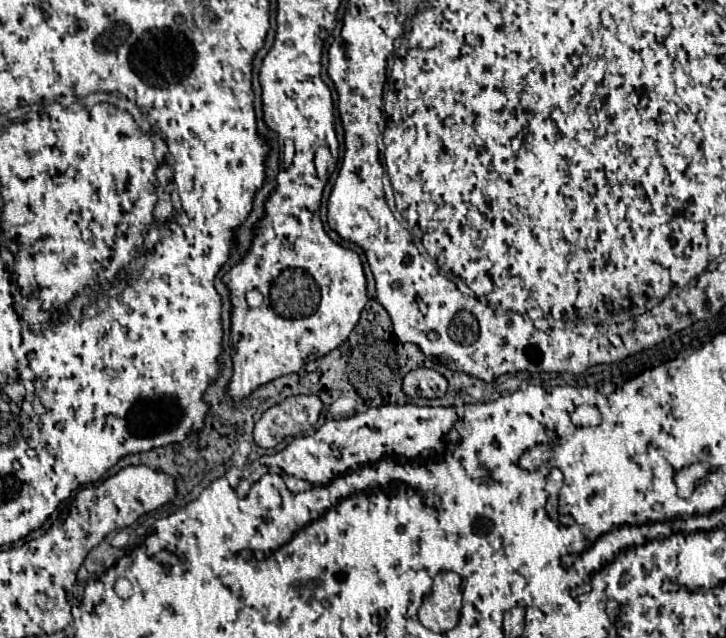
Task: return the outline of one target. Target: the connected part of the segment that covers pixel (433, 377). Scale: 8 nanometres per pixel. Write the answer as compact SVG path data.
M415 368L405 374L403 392L415 398L439 398L447 392L447 380L433 368Z

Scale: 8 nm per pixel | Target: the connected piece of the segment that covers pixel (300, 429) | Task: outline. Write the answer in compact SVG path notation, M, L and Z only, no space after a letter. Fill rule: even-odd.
M315 394L291 396L281 404L263 412L255 424L255 444L261 448L273 448L287 436L299 436L309 430L323 408L323 402Z

